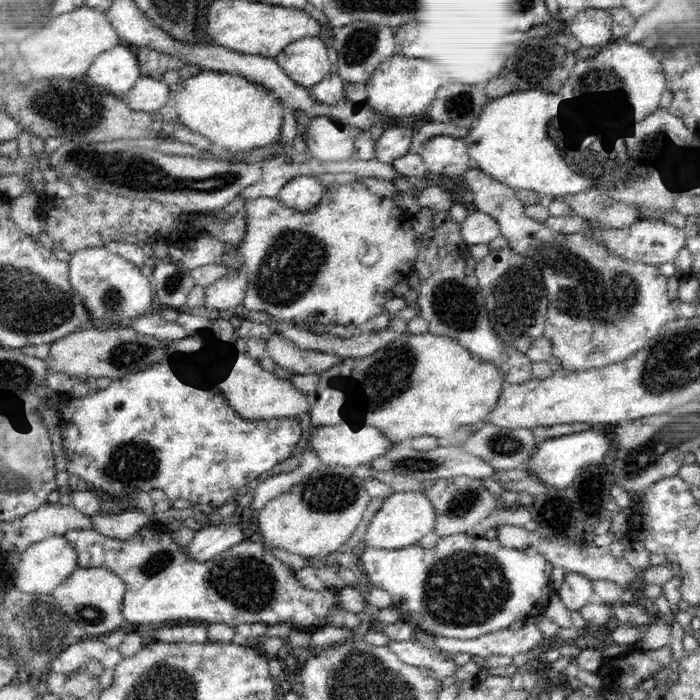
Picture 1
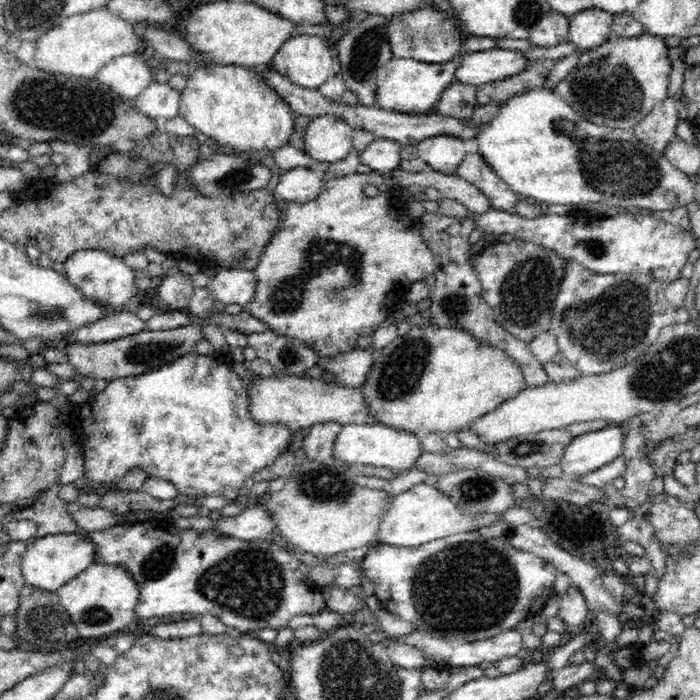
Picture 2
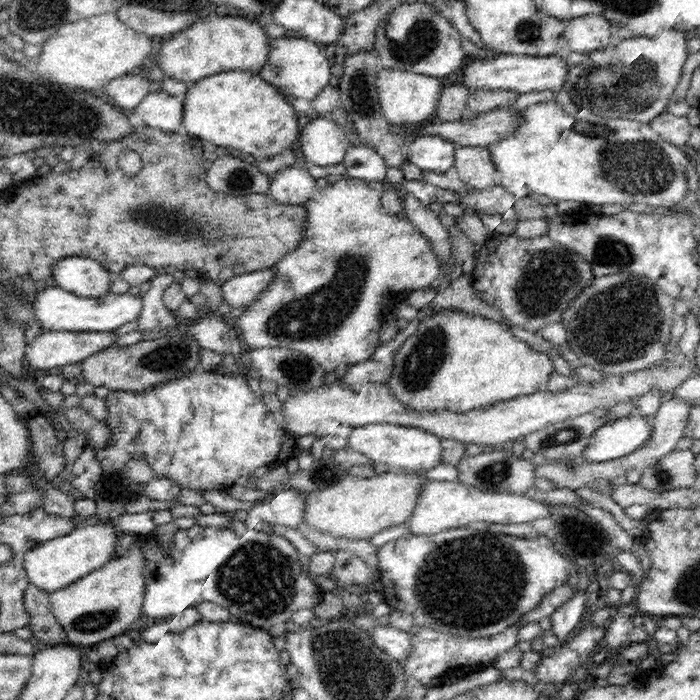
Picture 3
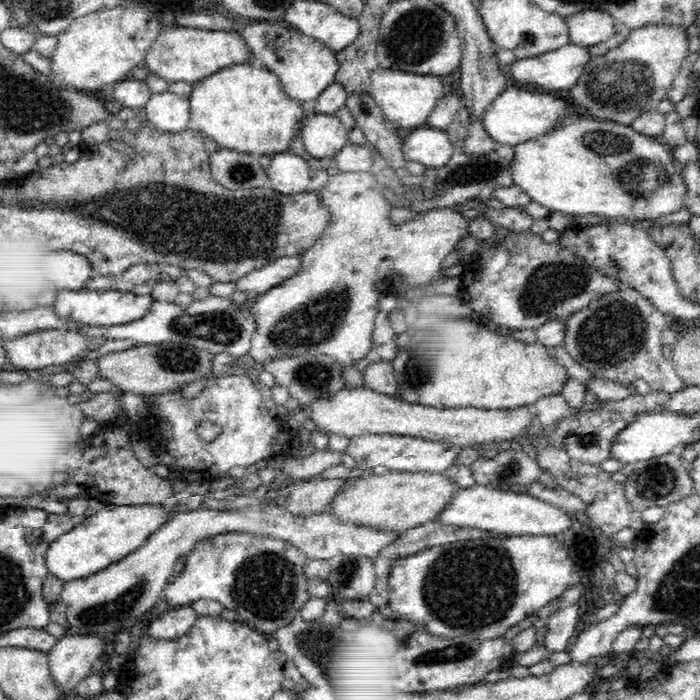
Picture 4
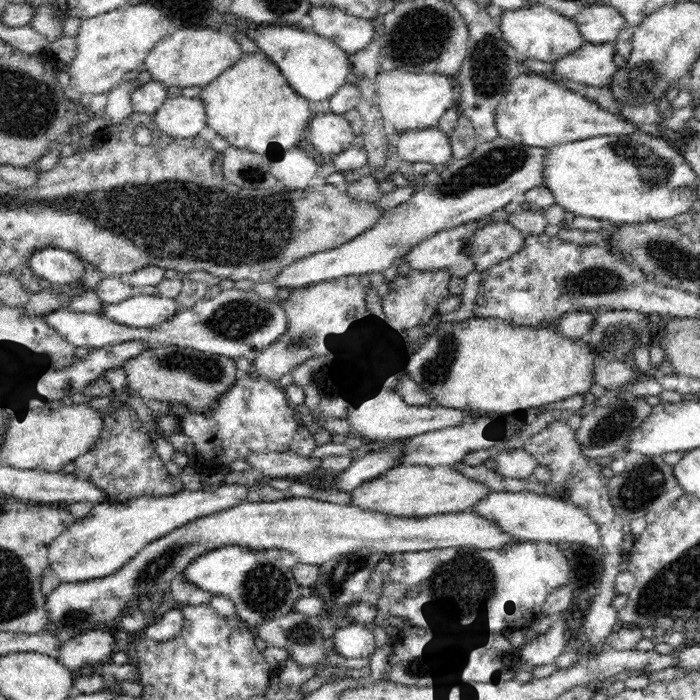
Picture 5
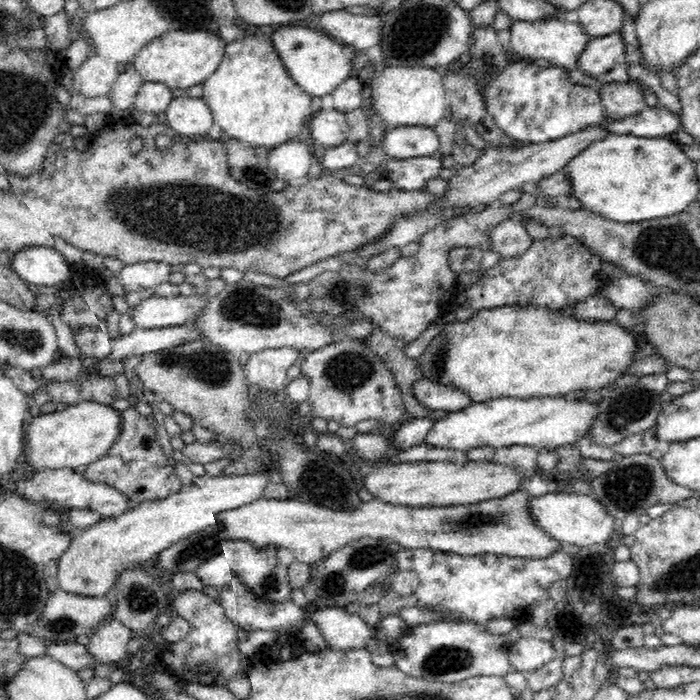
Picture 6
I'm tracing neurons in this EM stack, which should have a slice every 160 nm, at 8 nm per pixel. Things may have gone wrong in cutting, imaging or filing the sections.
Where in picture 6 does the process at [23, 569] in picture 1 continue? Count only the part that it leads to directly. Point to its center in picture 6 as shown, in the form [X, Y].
[88, 567]

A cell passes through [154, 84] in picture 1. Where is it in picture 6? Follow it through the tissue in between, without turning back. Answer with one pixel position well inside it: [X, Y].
[187, 115]

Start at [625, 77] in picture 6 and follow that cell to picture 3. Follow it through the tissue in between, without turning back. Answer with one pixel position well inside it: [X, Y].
[525, 75]

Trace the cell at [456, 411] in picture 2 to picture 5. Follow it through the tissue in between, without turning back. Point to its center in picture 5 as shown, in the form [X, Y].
[487, 365]

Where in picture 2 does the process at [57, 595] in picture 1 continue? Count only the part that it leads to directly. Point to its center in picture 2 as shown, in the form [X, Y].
[102, 600]

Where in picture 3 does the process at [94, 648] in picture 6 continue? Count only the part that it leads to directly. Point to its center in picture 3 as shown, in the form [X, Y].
[55, 669]

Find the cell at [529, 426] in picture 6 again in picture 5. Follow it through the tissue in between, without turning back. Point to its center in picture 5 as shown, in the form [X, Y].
[444, 448]

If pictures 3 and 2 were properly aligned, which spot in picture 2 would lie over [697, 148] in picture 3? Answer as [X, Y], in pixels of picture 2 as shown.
[692, 154]

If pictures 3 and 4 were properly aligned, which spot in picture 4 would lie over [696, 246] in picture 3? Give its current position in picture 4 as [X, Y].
[685, 253]

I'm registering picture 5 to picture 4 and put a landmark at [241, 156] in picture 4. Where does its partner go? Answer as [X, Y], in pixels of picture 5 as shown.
[247, 155]

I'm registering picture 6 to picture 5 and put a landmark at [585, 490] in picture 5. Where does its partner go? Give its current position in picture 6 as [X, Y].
[583, 485]

